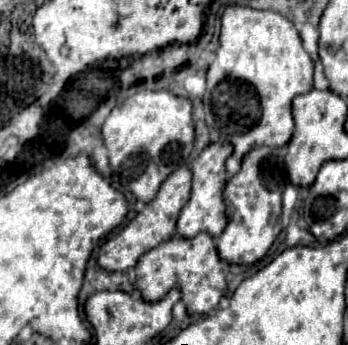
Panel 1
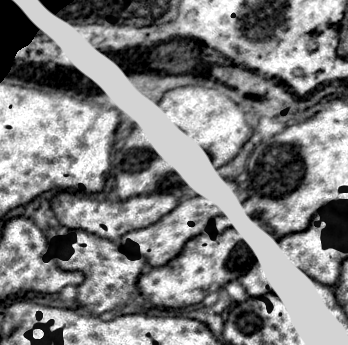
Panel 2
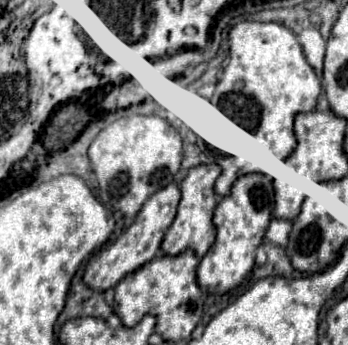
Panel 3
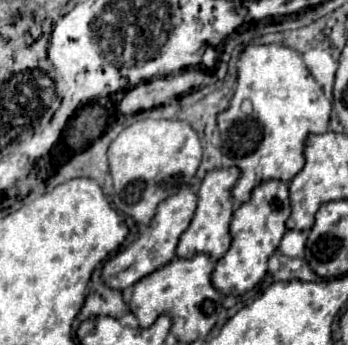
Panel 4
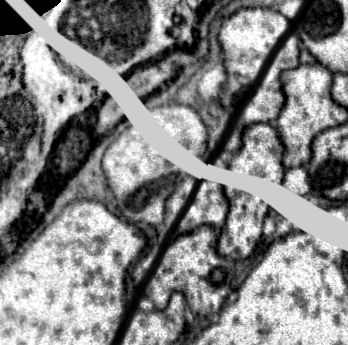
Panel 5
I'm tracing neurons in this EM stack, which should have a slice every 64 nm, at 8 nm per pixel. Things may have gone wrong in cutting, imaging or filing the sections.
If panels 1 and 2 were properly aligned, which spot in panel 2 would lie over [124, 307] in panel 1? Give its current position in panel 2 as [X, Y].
[36, 247]

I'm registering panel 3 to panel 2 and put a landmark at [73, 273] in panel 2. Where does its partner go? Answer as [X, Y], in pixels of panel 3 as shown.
[144, 321]

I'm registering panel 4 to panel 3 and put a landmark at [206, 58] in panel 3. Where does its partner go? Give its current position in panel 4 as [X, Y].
[212, 79]

